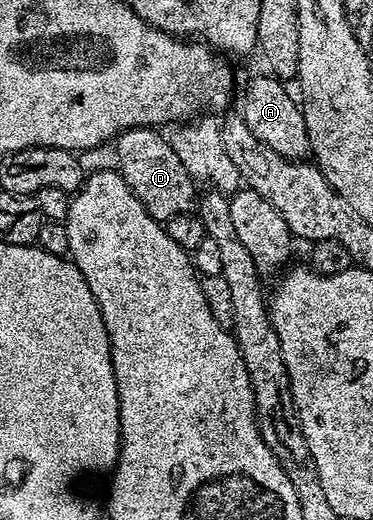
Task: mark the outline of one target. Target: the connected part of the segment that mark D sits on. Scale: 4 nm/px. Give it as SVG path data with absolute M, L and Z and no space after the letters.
M128 128L116 137L120 177L130 190L146 206L148 213L161 222L174 218L174 214L192 212L198 204L197 181L182 166L178 154L174 154L172 141L163 131L156 128Z

